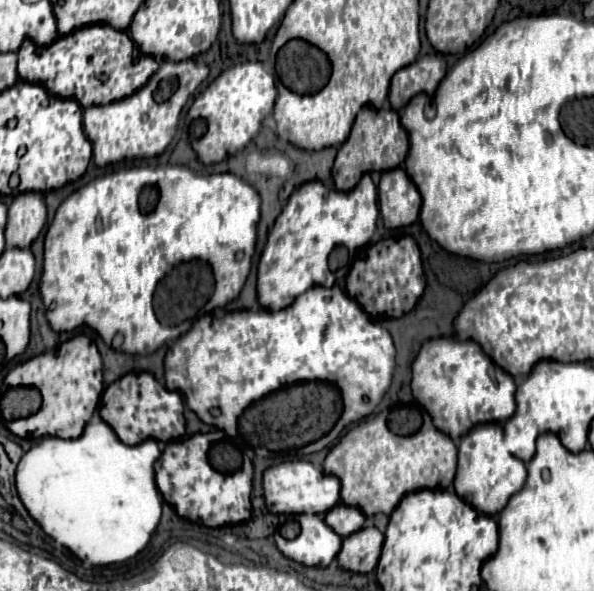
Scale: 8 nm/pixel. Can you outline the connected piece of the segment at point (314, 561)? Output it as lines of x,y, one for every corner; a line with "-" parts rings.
293,515
291,519
293,521
287,521
275,533
275,543
277,543
279,551
287,559
293,559
307,567
327,567
341,549
341,537
335,535
335,531
331,531
331,527
327,527
327,523
323,521
321,515

